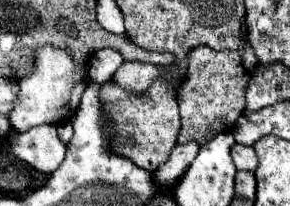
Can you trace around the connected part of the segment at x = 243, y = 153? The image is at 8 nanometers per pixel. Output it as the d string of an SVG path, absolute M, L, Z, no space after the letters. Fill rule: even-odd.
M236 143L232 147L232 159L234 159L236 169L242 169L242 171L256 171L256 167L258 167L256 151L252 147L246 147L246 145Z

